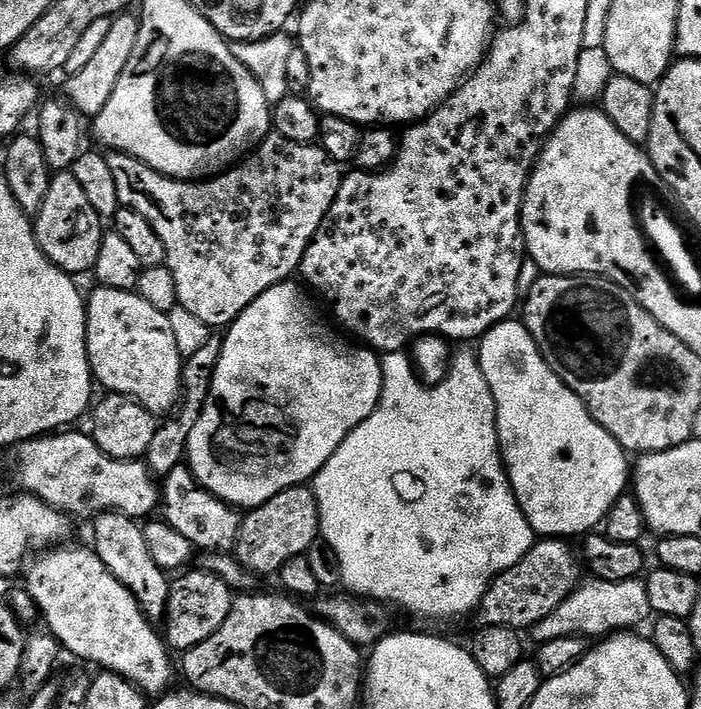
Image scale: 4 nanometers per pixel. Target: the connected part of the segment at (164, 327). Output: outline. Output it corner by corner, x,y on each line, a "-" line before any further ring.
99,286
93,287
92,297
86,300
88,309
88,361
92,367
95,383
100,384
109,393
118,396
128,396
136,400
146,410
154,414
168,414
180,402
180,375
184,360
178,346
174,342
174,330
170,330
168,313
154,310
150,302
146,302
136,292
110,290

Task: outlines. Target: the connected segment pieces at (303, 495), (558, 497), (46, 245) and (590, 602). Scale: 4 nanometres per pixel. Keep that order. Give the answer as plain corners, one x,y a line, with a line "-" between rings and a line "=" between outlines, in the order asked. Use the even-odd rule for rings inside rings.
308,486
287,488
286,490
282,490
282,494
274,494
274,498
270,498
270,502
251,509
251,511
241,519
234,555
236,559
240,561
242,567
257,577
268,576
271,572
273,575
279,573
280,568
286,566
286,562
290,562
290,558
298,558
299,556
305,555
308,551
308,547
311,546
319,536
320,515
318,514
316,493
=
519,319
503,320
500,324
495,324
490,331
485,332
478,344
478,359
482,366
482,374
486,374
486,382
490,382
490,390
494,394
496,433
500,439
500,455
504,457
504,467
508,470
508,480
512,484
518,506
524,512
524,517
530,522
533,532
540,538
573,538
572,536
580,538
599,529
603,525
604,515
608,513
610,506
614,506
618,497
625,495
630,484
630,460
624,447
590,415
588,408
564,385
562,378
558,378
558,374
554,374
554,370
538,350
527,326
=
69,170
53,175
46,190
46,202
42,202
39,212
35,213
34,231
36,242
50,263
59,266
62,272
77,274
95,269
106,228
94,206
90,206
78,178
=
588,578
572,591
570,598
566,598
566,602
558,606
558,610
554,610
554,614
546,614
546,618
542,618
542,622
538,622
536,627
531,629
530,636
536,639
537,645
550,642
550,638
567,636
604,638
621,630
639,629
639,624
647,625
652,615
653,610
643,579
606,582

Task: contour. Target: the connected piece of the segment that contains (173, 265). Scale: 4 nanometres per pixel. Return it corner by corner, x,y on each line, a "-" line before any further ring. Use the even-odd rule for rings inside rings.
269,134
260,147
255,149
243,162
221,172
215,178
204,178
199,182
176,180
172,176
164,176
146,162
125,152
109,151
107,157
110,170
114,170
114,178
120,182
118,198
121,205
142,214
142,218
146,218
146,222
150,222
150,226
154,226
154,230
158,230
158,238
162,238
162,246
166,246
166,267
174,274
174,282
178,282
179,307
190,310
190,314
194,314
194,318
198,318
198,322
202,322
209,330
227,329
239,318
242,310
246,310
246,306
250,306
250,302
254,302
254,298
266,294
266,290
270,290
270,286
278,286
291,281
297,275
302,258
306,254
318,226
322,226
330,206
334,206
334,198
338,194
342,179
341,165
333,162
324,153
323,148
316,144
290,142
290,138
282,138
275,134

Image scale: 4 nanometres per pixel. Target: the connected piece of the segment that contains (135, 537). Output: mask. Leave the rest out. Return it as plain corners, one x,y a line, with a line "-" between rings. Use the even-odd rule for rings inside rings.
101,512
91,524
93,532
91,543
98,558
102,558
110,574
114,574
114,578
118,578
118,582
122,582
122,586
126,586
126,590
134,594
138,606
149,620
163,621
164,613
168,610
170,580
154,562
154,558
150,558
143,527
133,517
124,516
120,512

